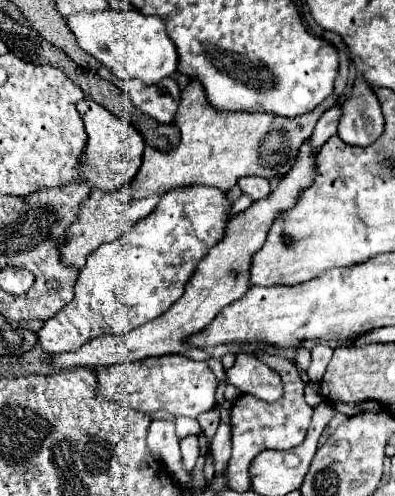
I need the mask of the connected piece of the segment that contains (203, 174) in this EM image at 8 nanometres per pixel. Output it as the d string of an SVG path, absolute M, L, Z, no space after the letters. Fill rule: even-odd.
M324 32L324 36L338 50L342 50L342 70L335 80L332 96L326 98L312 112L302 114L298 118L284 118L284 116L266 114L266 112L222 114L222 110L218 112L210 108L206 92L202 90L202 84L196 78L190 78L188 86L182 90L180 108L174 118L174 124L180 128L180 144L172 150L156 150L146 146L138 176L134 176L126 186L122 186L112 194L104 194L102 190L90 192L90 196L82 202L78 222L70 226L70 230L66 232L66 242L58 246L64 262L70 266L82 268L92 250L96 250L104 242L112 242L128 234L140 218L148 216L156 208L160 196L170 188L202 184L202 186L214 186L214 188L220 188L222 192L228 192L240 176L274 178L274 176L286 174L286 168L290 166L298 146L312 136L312 130L318 118L322 116L322 112L334 106L336 98L342 94L342 90L347 85L346 46L342 38L334 32Z

